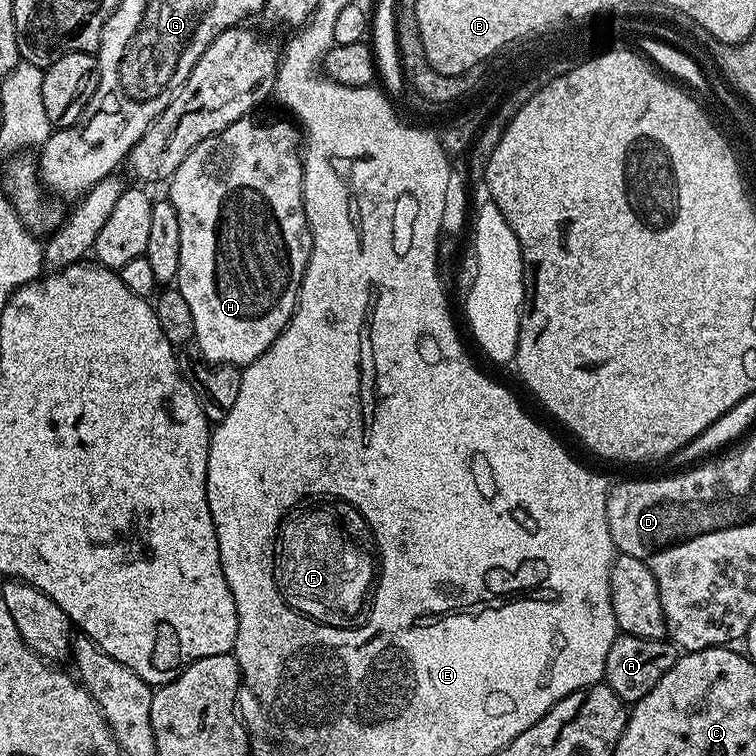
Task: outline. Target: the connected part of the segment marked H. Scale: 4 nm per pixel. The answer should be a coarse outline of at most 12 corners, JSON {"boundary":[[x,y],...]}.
{"boundary":[[249,114],[167,181],[212,364],[253,364],[312,249],[291,119]]}

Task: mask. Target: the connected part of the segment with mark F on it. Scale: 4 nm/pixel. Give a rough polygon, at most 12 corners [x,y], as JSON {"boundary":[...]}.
{"boundary":[[357,508],[283,517],[274,552],[284,601],[350,628],[374,584]]}

